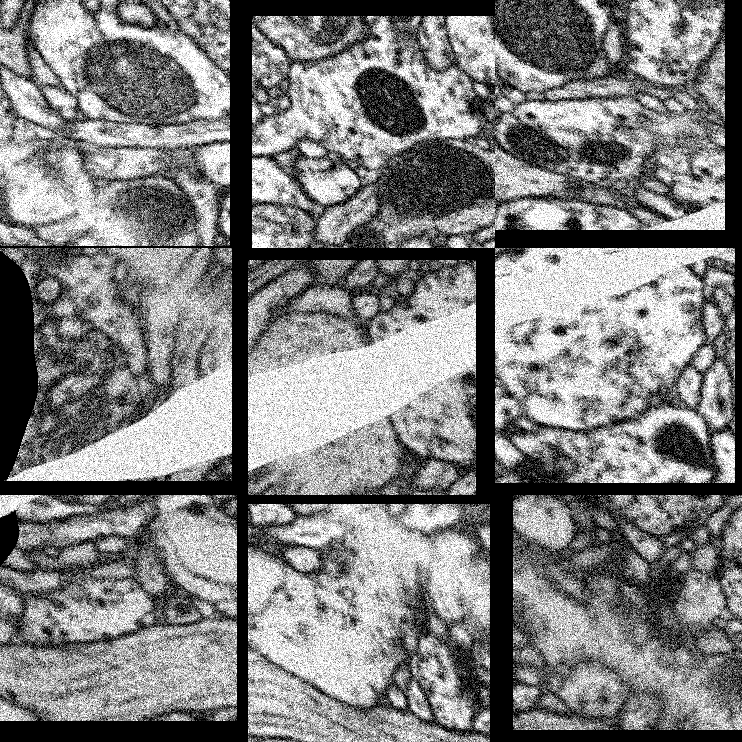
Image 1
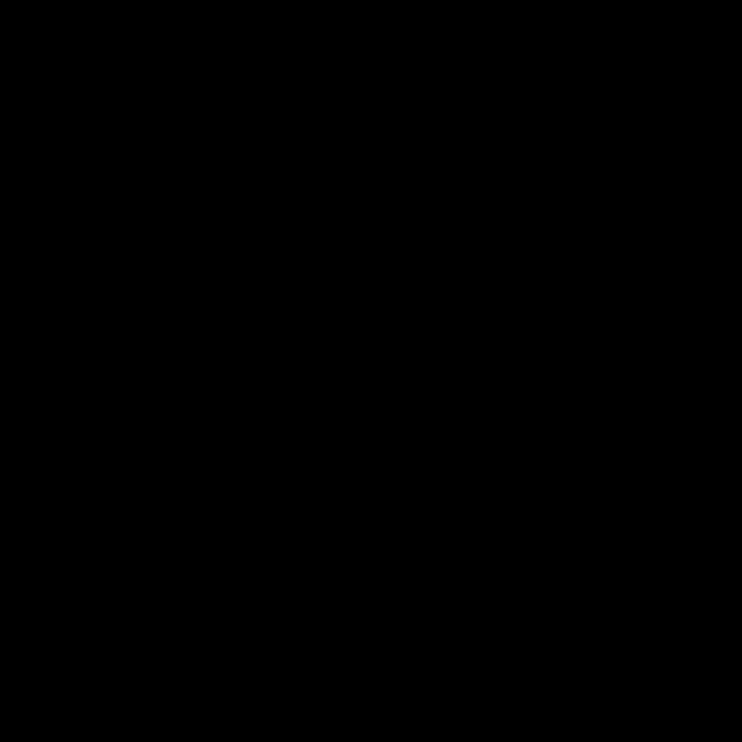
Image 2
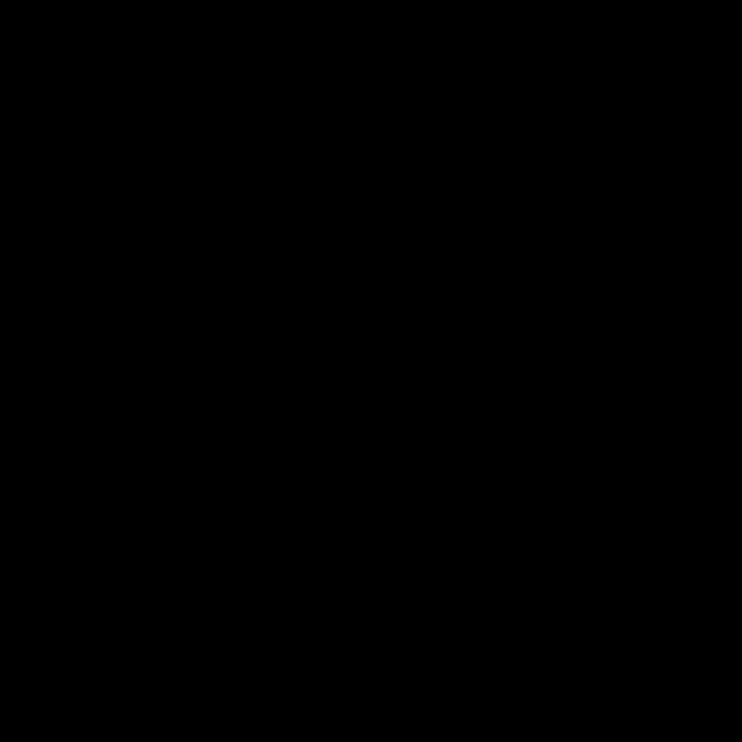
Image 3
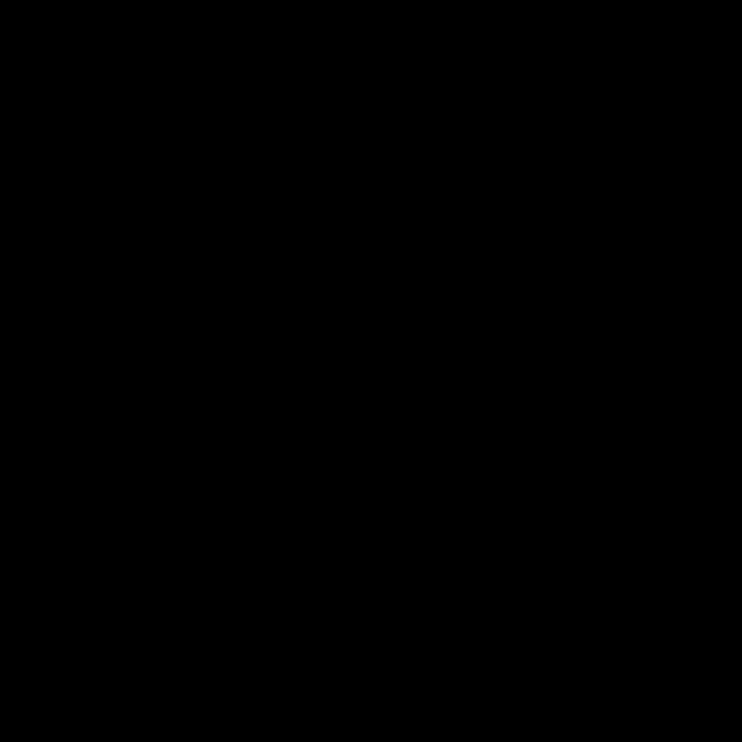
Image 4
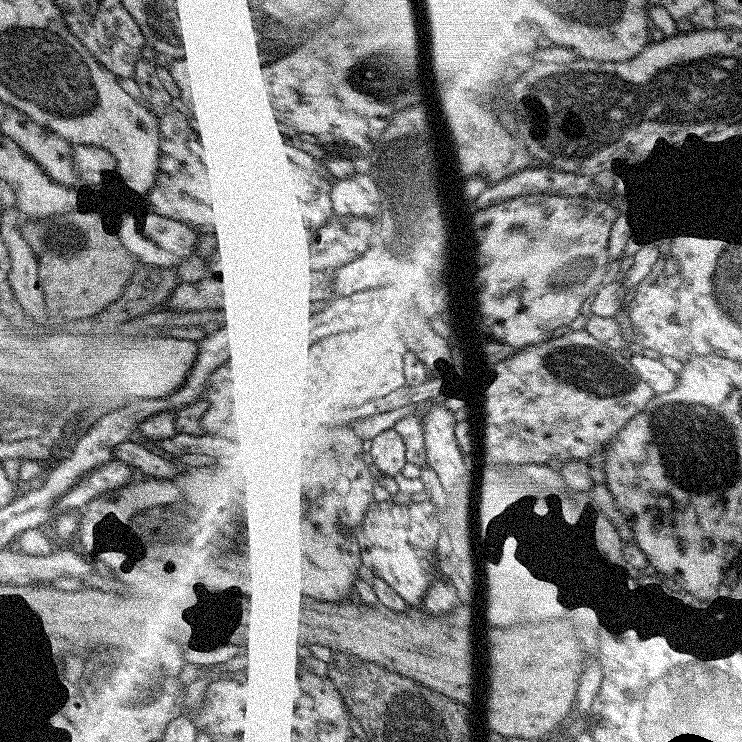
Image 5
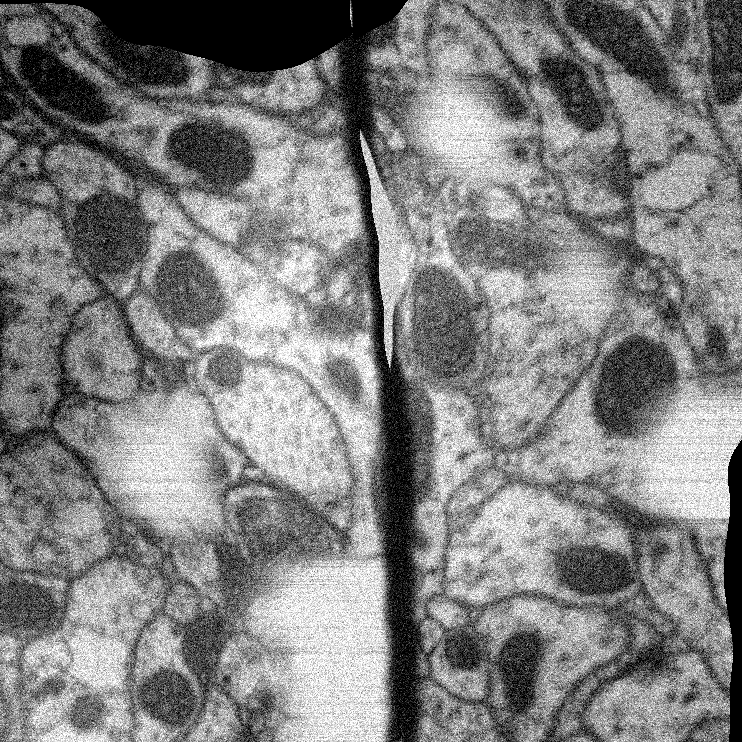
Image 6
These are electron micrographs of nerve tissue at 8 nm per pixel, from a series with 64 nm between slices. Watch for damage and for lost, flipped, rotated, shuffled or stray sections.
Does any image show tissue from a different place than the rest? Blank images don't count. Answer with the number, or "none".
6

